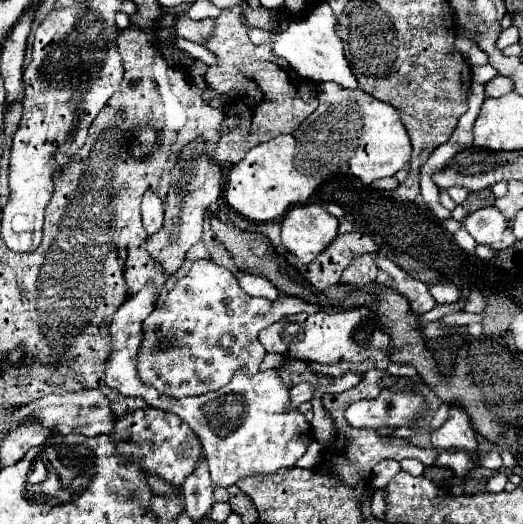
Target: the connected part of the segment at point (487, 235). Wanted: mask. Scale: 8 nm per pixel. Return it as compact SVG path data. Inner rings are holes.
M481 208L473 214L469 214L463 220L463 226L469 230L469 234L475 238L477 244L497 244L507 228L507 220L499 210L491 208Z

